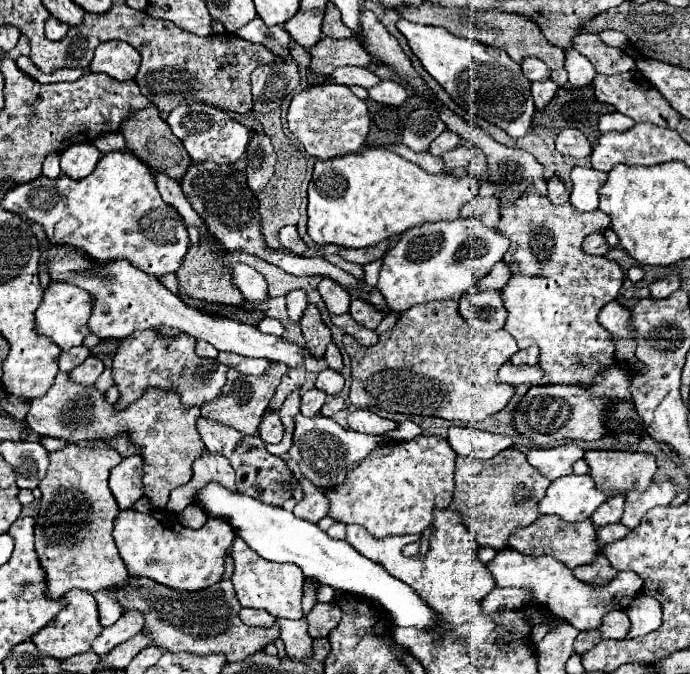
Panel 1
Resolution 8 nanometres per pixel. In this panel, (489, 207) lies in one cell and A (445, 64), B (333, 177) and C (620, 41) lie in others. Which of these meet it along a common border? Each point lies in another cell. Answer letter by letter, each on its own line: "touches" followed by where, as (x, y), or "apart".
A: apart
B: touches (465, 203)
C: apart

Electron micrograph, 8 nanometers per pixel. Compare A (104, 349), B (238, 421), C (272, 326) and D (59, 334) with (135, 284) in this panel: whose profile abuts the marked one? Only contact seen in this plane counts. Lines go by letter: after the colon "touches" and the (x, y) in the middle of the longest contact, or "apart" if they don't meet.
A: touches (111, 338)
B: touches (280, 362)
C: touches (267, 333)
D: touches (83, 290)

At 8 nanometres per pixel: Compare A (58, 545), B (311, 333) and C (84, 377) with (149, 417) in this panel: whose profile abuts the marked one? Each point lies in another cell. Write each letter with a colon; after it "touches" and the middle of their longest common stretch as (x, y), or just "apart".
A: touches (87, 440)
B: apart
C: touches (78, 382)

